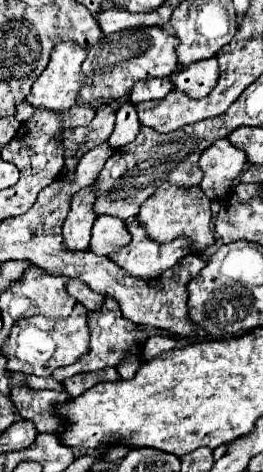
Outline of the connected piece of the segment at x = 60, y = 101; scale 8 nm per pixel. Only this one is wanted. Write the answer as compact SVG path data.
M59 43L53 51L51 51L51 59L47 69L37 77L37 81L33 83L31 93L27 95L27 101L35 107L35 109L49 109L49 111L67 111L69 107L75 105L77 93L79 89L85 85L87 77L81 71L81 63L87 57L87 49L79 47L77 43Z

